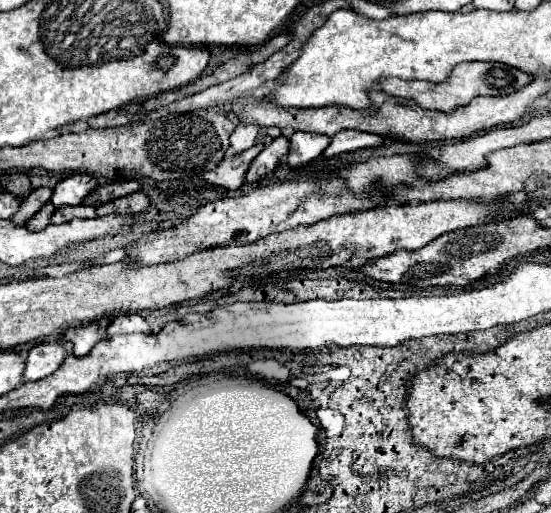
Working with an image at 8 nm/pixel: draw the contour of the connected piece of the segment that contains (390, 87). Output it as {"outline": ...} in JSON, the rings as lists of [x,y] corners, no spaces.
{"outline":[[[462,63],[462,65],[454,67],[448,81],[442,83],[442,85],[434,85],[434,83],[422,80],[404,81],[398,78],[386,78],[380,80],[380,86],[388,95],[402,97],[402,99],[412,99],[422,109],[434,109],[434,111],[450,113],[458,105],[468,105],[478,95],[514,93],[520,87],[528,85],[530,81],[532,81],[532,75],[522,73],[522,71],[518,71],[510,65],[504,65],[504,63]]]}

